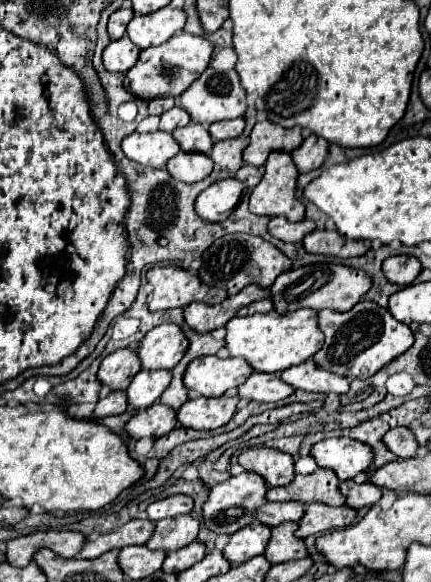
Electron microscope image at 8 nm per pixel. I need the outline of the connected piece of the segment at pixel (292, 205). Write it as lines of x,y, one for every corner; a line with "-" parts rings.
273,151
265,163
265,175
253,189
249,209
255,215
285,215
289,221
305,217
305,205
297,199
299,171
291,159
291,153

